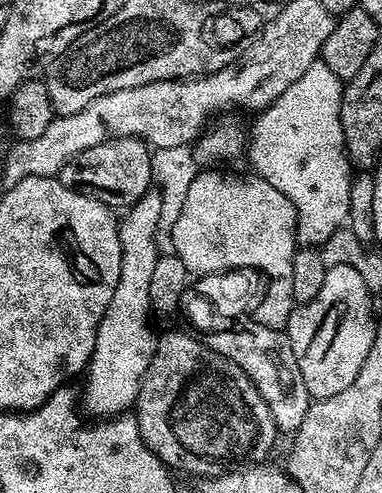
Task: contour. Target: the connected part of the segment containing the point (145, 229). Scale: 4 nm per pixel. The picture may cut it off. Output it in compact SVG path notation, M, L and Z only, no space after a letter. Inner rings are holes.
M150 190L144 196L140 196L119 220L119 286L115 286L115 298L111 298L111 306L107 306L107 314L97 331L95 350L83 376L85 393L82 391L79 396L84 411L90 417L97 416L93 418L120 416L128 413L136 405L145 371L154 350L157 349L158 337L153 336L154 321L151 319L151 274L155 270L155 262L159 255L155 246L155 230L160 205L160 192Z

